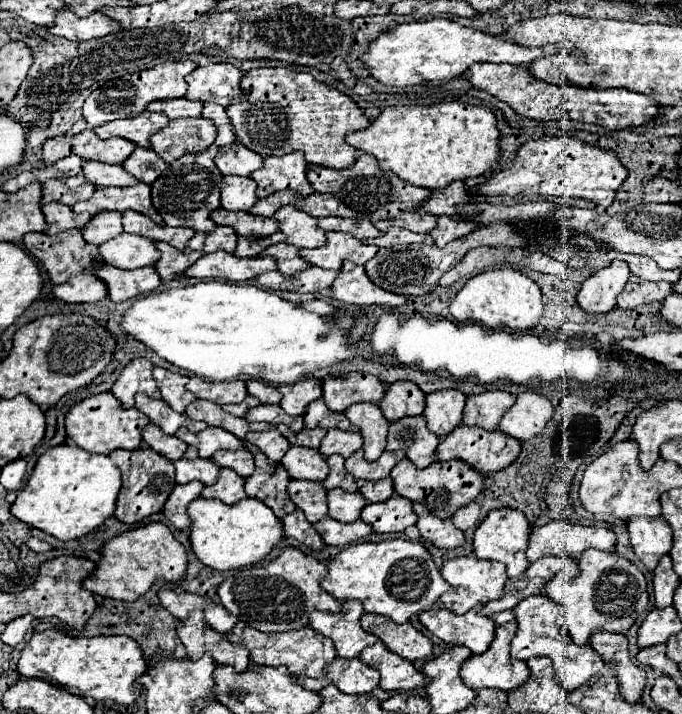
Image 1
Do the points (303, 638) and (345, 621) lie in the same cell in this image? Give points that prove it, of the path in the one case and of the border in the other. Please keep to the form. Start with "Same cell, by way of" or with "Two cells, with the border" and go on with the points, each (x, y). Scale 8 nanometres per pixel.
Two cells, with the border (315, 631), (317, 631), (317, 633), (320, 633), (321, 635), (324, 635), (325, 637), (329, 637), (329, 639), (333, 641), (338, 656)

